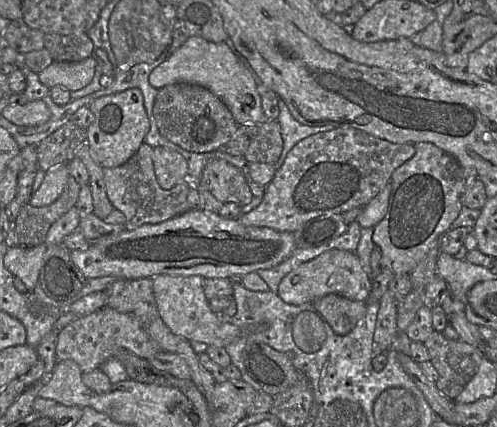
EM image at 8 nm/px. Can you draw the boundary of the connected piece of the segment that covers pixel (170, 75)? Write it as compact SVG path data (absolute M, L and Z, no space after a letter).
M200 36L189 37L152 71L149 83L157 90L177 83L200 85L222 100L239 125L260 125L266 121L255 79L225 42L214 43Z

